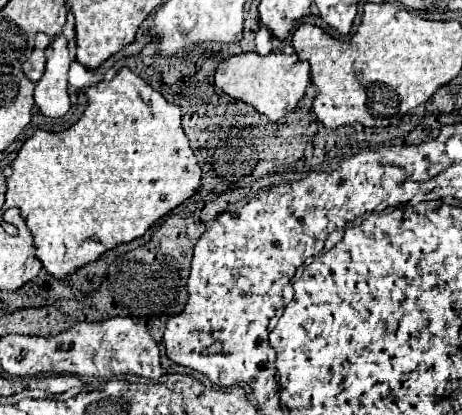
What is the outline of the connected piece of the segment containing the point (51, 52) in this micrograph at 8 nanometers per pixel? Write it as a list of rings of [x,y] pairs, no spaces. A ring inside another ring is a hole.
[[[64,34],[52,38],[50,46],[44,50],[46,70],[42,78],[36,82],[34,102],[42,114],[60,118],[70,110],[68,98],[68,66],[70,66],[70,50]]]

